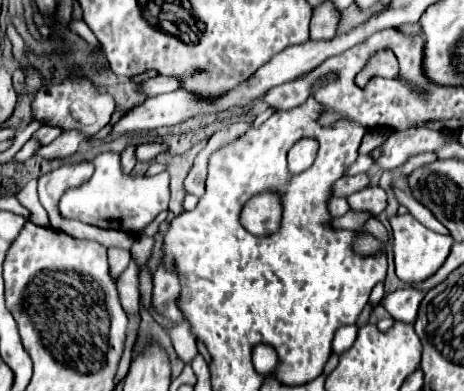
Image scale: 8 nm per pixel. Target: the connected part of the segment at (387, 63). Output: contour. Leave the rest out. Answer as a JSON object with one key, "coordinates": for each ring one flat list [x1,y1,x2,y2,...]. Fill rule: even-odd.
{"coordinates":[[378,50,376,54,372,54,372,58,368,60,368,66,364,66,364,70,356,76,356,84,366,86,368,80,372,76,378,76,380,72,398,72,396,56,388,50]]}

